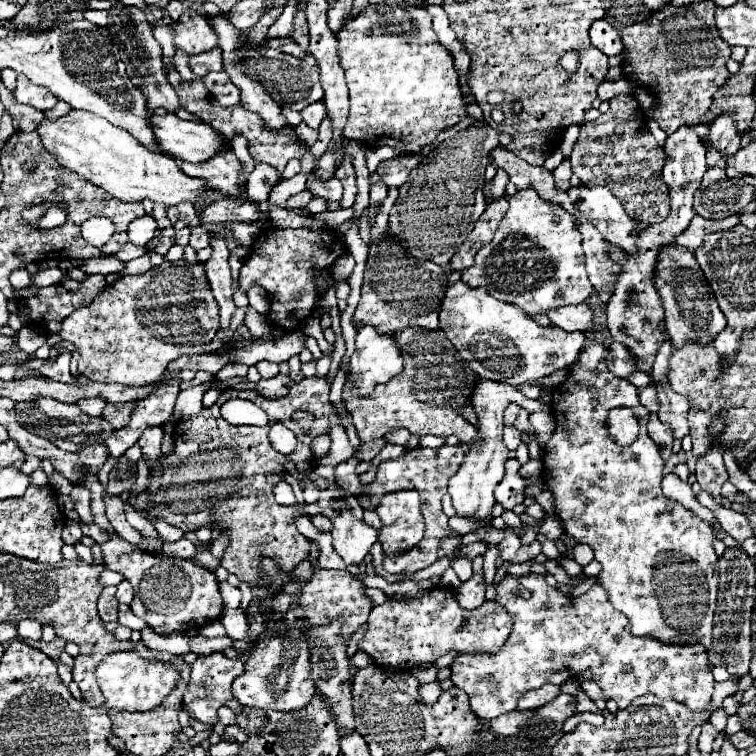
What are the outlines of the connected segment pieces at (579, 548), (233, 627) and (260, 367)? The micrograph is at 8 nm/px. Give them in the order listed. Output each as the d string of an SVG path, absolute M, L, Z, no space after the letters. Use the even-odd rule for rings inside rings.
M575 545L573 547L573 559L579 563L579 565L587 565L587 563L591 563L594 560L594 553L587 547L587 545Z
M239 607L237 609L227 609L225 617L221 617L221 623L225 625L227 635L231 639L245 639L247 637L249 625L247 625L247 615L245 615L243 609L239 609Z
M261 361L261 363L257 363L257 371L261 373L263 379L271 379L271 377L277 377L277 375L279 375L279 367L277 367L277 363L269 363L269 361Z

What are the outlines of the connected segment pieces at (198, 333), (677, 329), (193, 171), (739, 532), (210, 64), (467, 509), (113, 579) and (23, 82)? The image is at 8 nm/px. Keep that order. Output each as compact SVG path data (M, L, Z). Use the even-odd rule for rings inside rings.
M179 261L179 263L165 263L161 267L155 267L151 269L151 279L145 279L145 277L123 277L125 281L125 287L123 289L117 289L115 285L109 285L105 287L97 299L91 303L91 307L85 307L85 309L77 309L71 317L67 317L63 321L63 327L61 327L61 339L65 341L71 341L77 351L79 351L79 371L89 377L91 381L103 381L103 383L121 383L121 385L145 387L145 385L151 385L155 383L167 369L167 365L171 361L175 361L177 357L181 355L189 355L189 353L203 353L205 351L205 345L211 343L211 339L215 337L215 333L219 331L219 305L217 301L213 299L213 293L205 281L205 271L203 271L203 265L189 265L185 261Z
M669 245L669 249L661 253L661 261L657 261L657 277L653 277L653 285L657 285L657 293L663 301L665 327L675 349L681 349L685 343L707 345L725 329L725 315L721 313L693 251L679 245Z
M233 151L221 153L221 157L213 157L213 161L203 163L181 163L181 171L189 177L201 177L209 181L209 185L217 191L235 195L243 189L239 187L237 179L241 175L241 161L235 157Z
M699 491L699 493L695 495L695 499L697 499L701 505L709 507L709 509L715 513L717 521L721 523L721 527L723 527L737 543L743 543L747 537L753 535L753 529L749 527L749 523L747 523L747 519L745 519L743 513L717 505L717 503L713 501L713 497L709 497L709 493L705 493L705 491Z
M215 47L215 49L207 51L207 53L193 55L193 57L189 57L189 65L191 65L193 73L199 75L199 77L203 77L203 75L207 75L207 73L211 73L211 71L221 71L221 69L223 69L221 49Z
M479 377L477 387L473 389L471 399L469 399L469 405L477 413L477 437L473 439L473 443L479 443L479 447L469 449L465 453L465 461L463 461L461 469L457 471L455 477L449 479L449 495L453 497L453 507L455 507L457 515L479 521L481 527L491 527L491 519L493 519L491 511L497 503L493 497L493 491L501 483L501 479L505 475L505 461L509 459L507 457L509 449L503 443L503 413L511 403L523 407L529 413L539 411L539 409L551 411L551 405L543 405L539 401L527 399L523 393L519 393L511 385Z
M105 569L99 577L99 583L103 585L103 587L107 587L107 585L119 585L121 581L123 581L121 574L108 569Z
M25 75L17 77L17 89L13 95L19 103L31 105L39 111L47 111L59 101L57 97L53 97L53 93L49 93L49 89L45 89L41 85L33 85Z

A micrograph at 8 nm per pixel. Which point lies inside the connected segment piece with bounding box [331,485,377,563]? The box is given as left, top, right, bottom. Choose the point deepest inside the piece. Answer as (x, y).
(352, 538)

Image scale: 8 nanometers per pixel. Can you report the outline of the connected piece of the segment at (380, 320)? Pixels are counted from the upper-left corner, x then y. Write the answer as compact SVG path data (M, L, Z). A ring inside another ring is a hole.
M387 235L379 245L371 245L369 261L365 267L365 283L361 287L361 301L353 313L355 329L365 325L375 327L379 333L391 333L405 327L439 327L439 309L447 289L447 275L441 265L433 261L415 261L403 247Z

